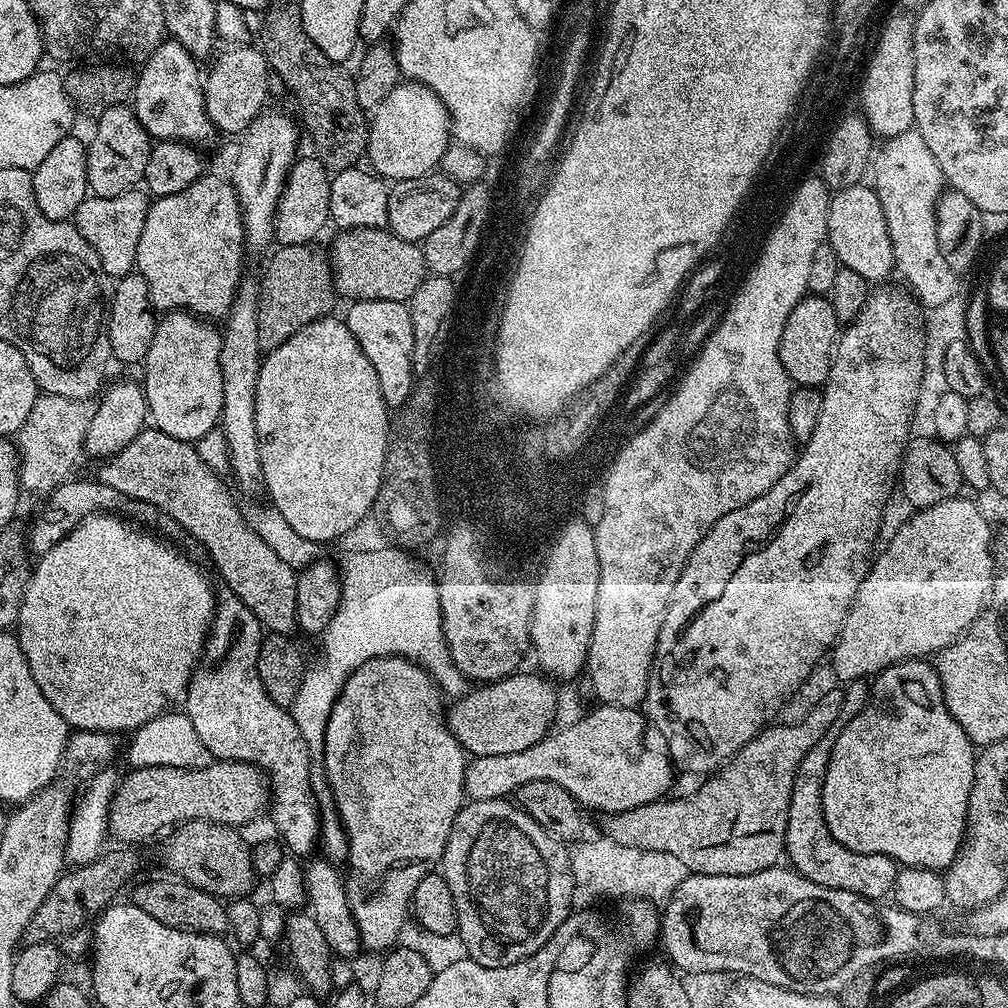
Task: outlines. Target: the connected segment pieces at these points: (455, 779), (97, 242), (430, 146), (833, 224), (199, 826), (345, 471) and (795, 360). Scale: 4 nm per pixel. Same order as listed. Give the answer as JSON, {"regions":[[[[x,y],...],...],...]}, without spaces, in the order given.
{"regions":[[[[400,656],[374,657],[364,665],[358,666],[348,676],[340,696],[333,702],[329,724],[326,726],[324,762],[331,790],[333,790],[336,810],[349,838],[349,858],[346,863],[346,885],[350,910],[355,913],[357,924],[372,924],[372,920],[364,920],[364,916],[372,916],[372,908],[364,908],[364,904],[392,904],[392,896],[412,896],[418,882],[441,863],[446,842],[450,838],[452,823],[456,815],[466,803],[464,795],[464,775],[468,769],[469,757],[464,748],[454,738],[442,719],[440,712],[442,691],[427,669],[422,668],[412,660]]],[[[129,190],[114,198],[89,194],[76,211],[74,217],[76,228],[82,234],[82,238],[90,242],[94,254],[98,254],[98,262],[102,262],[102,270],[106,270],[110,277],[127,276],[135,269],[138,238],[142,238],[142,225],[146,222],[150,203],[149,197],[141,192]]],[[[399,82],[396,83],[392,90],[390,90],[386,99],[378,105],[370,116],[370,127],[368,129],[368,151],[366,153],[366,160],[369,164],[371,171],[375,172],[377,176],[383,178],[388,182],[395,182],[398,180],[409,180],[410,178],[422,178],[428,175],[430,172],[435,172],[439,169],[440,159],[442,154],[447,150],[448,137],[446,137],[445,132],[447,131],[447,124],[445,124],[444,112],[446,111],[446,106],[438,98],[438,94],[434,94],[429,90],[425,84],[418,84],[415,82]]],[[[872,186],[842,188],[832,196],[829,204],[827,243],[832,245],[841,265],[854,274],[862,274],[869,282],[884,282],[894,272],[894,254],[892,253],[890,234],[886,226],[886,214],[882,214],[882,205]]],[[[190,820],[181,823],[172,834],[164,848],[164,860],[184,883],[192,884],[217,898],[247,897],[251,893],[248,891],[258,883],[252,865],[252,848],[239,836],[240,832],[235,827],[212,821]]],[[[329,314],[323,316],[321,320],[310,322],[310,326],[302,326],[302,330],[298,330],[290,338],[286,338],[286,342],[282,342],[282,346],[278,346],[274,351],[267,353],[260,361],[260,373],[258,374],[258,382],[256,383],[256,429],[258,430],[258,450],[260,451],[260,475],[262,484],[268,487],[268,496],[271,507],[278,510],[278,514],[282,514],[282,518],[286,518],[286,522],[290,522],[290,526],[295,533],[303,536],[310,542],[316,540],[340,540],[344,538],[352,528],[356,527],[363,516],[371,508],[371,504],[380,492],[380,483],[383,478],[383,466],[386,462],[386,454],[388,450],[388,436],[390,429],[390,409],[387,402],[382,398],[382,386],[378,386],[378,374],[374,374],[374,366],[370,366],[370,358],[366,358],[366,354],[362,350],[362,346],[358,346],[358,342],[354,338],[354,334],[348,329],[347,323],[343,319],[335,320],[335,315]]],[[[806,294],[798,302],[798,306],[790,310],[790,318],[786,318],[786,326],[782,330],[778,354],[793,385],[801,388],[823,385],[832,365],[832,354],[836,351],[841,328],[841,321],[836,319],[834,306],[828,296]]]]}

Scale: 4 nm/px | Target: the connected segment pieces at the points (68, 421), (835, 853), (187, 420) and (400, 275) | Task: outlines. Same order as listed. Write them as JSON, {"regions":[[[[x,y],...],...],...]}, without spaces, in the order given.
{"regions":[[[[37,395],[34,410],[30,410],[30,418],[26,418],[18,433],[20,486],[25,493],[50,494],[73,475],[72,467],[84,452],[86,430],[90,430],[90,418],[95,413],[96,404],[87,400]]],[[[836,728],[827,730],[826,734],[811,746],[797,768],[793,792],[790,794],[789,818],[784,838],[786,860],[801,876],[818,886],[846,890],[865,896],[873,902],[880,902],[884,895],[887,897],[891,893],[896,884],[896,861],[891,860],[886,854],[862,854],[842,846],[829,834],[823,818],[824,804],[820,801],[820,794],[824,787],[836,734]]],[[[177,310],[157,319],[154,339],[142,361],[142,387],[155,428],[179,440],[200,442],[220,424],[220,411],[224,405],[221,335],[221,329],[215,323],[191,312]]],[[[349,228],[339,233],[340,237],[332,244],[332,252],[330,251],[330,263],[332,265],[332,282],[336,285],[336,291],[341,297],[349,296],[349,301],[358,300],[398,300],[406,302],[414,294],[414,290],[418,290],[418,286],[423,282],[426,275],[424,267],[424,250],[419,243],[411,240],[403,240],[398,238],[388,228]]]]}

